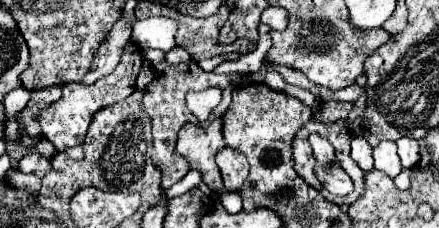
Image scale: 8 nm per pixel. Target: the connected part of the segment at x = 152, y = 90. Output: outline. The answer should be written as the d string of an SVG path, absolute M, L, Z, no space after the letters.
M186 61L186 63L178 63L178 65L166 65L164 71L154 71L154 79L152 83L146 87L144 95L142 95L142 111L148 113L148 117L152 119L152 137L154 137L154 153L152 153L152 161L158 167L158 171L162 173L162 181L160 187L168 189L172 187L176 181L180 181L186 173L188 173L188 163L184 163L184 159L180 159L180 155L174 153L174 145L176 145L176 137L178 131L186 125L186 123L194 123L194 115L186 109L186 105L182 103L182 97L186 95L186 89L202 89L202 87L212 87L214 83L218 87L222 87L222 101L220 105L212 111L212 119L218 119L226 113L228 105L230 105L230 93L236 85L240 85L244 81L242 73L230 73L230 75L216 75L214 71L204 71L198 67L198 63L194 61Z

